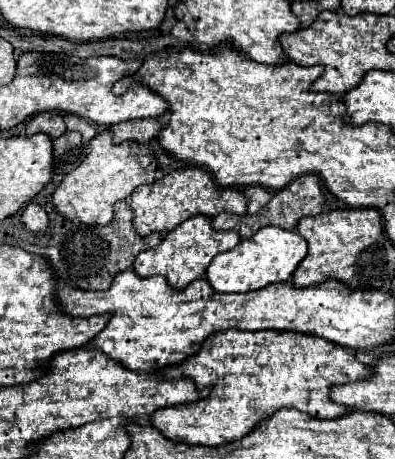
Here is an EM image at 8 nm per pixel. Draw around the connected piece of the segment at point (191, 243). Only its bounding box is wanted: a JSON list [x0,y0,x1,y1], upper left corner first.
[134,215,240,289]

